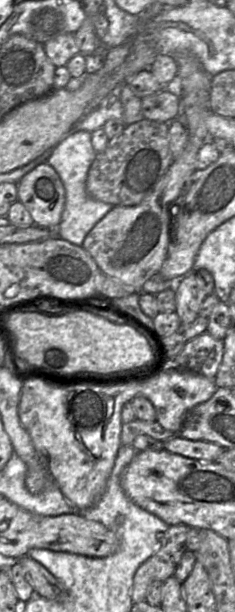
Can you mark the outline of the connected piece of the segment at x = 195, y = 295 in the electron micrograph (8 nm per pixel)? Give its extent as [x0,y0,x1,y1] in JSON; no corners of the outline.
[175,272,208,327]

